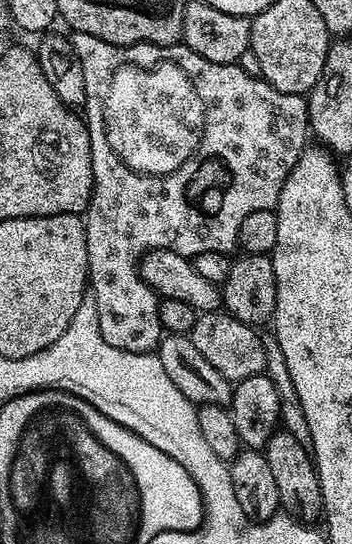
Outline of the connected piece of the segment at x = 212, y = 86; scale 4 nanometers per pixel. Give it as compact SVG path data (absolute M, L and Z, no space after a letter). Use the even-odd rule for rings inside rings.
M185 43L164 45L164 50L166 50L166 53L162 53L161 61L170 62L176 67L182 68L187 73L191 79L192 87L196 89L196 94L199 95L205 109L202 137L199 139L194 154L178 170L162 176L150 176L146 173L138 173L136 170L130 169L118 157L116 151L109 146L108 141L102 141L102 137L98 137L98 133L94 133L94 141L90 144L94 194L90 196L90 204L84 210L86 242L88 243L88 267L90 268L88 289L96 303L96 315L100 323L100 335L104 335L104 343L112 343L112 347L120 347L120 351L132 351L133 353L154 353L158 348L158 342L164 336L164 330L160 323L160 311L158 310L160 298L157 293L153 293L150 290L148 283L142 281L142 274L140 272L142 257L153 249L175 248L179 244L177 241L190 241L189 252L191 254L203 253L204 251L220 251L227 255L233 254L233 249L237 250L239 248L238 236L240 235L240 227L244 223L244 219L248 219L248 215L252 215L252 211L256 211L257 209L277 206L280 199L280 191L284 187L284 179L288 179L288 175L292 171L296 159L300 159L302 150L307 148L308 145L308 126L310 120L306 114L307 98L303 94L276 91L268 82L263 81L261 76L255 75L253 72L250 74L248 70L241 69L243 67L241 64L225 65L224 63L212 63L212 59L204 59L204 55L196 55L196 51L189 49Z

